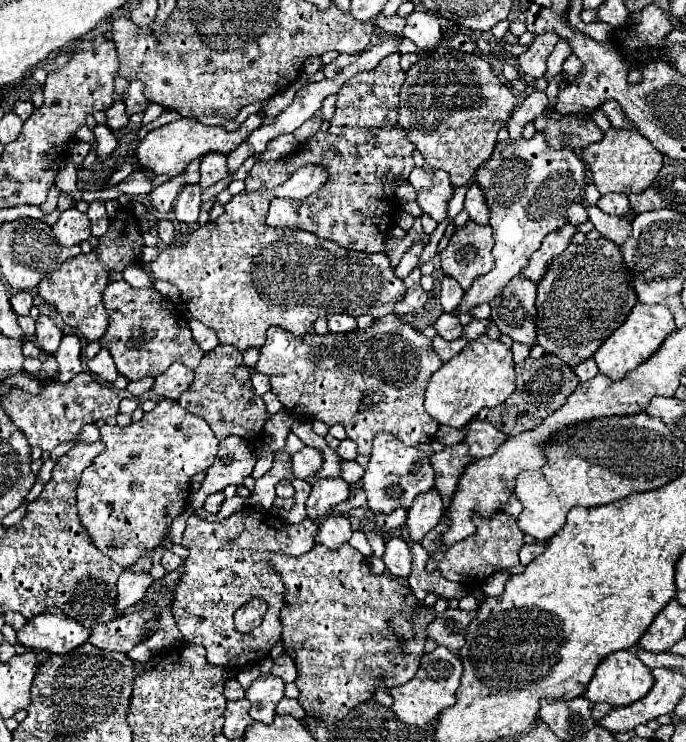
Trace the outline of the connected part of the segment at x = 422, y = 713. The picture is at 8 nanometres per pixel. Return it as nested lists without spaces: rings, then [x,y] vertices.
[[[438,646],[434,652],[424,654],[424,660],[420,660],[420,668],[410,682],[390,690],[390,696],[394,698],[392,712],[404,724],[428,724],[428,722],[436,720],[436,716],[444,708],[454,706],[454,702],[456,702],[454,694],[460,686],[460,676],[462,676],[460,658],[456,654],[452,654],[448,648]]]

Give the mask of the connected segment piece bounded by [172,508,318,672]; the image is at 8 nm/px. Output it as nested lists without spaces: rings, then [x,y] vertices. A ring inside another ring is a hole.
[[[248,508],[248,510],[236,512],[222,522],[208,522],[198,516],[190,516],[188,526],[184,530],[184,538],[182,538],[182,546],[186,546],[190,550],[190,554],[184,560],[184,572],[174,590],[174,600],[172,600],[172,616],[178,624],[178,630],[182,632],[184,640],[206,646],[208,662],[214,666],[232,668],[236,672],[246,666],[260,664],[270,654],[270,650],[280,642],[280,634],[282,634],[280,610],[284,606],[282,578],[268,564],[266,550],[280,550],[286,556],[302,556],[310,548],[314,548],[316,532],[318,532],[318,524],[310,518],[306,518],[300,524],[288,524],[286,520],[272,516],[270,512],[266,512],[262,508]],[[252,598],[262,598],[268,604],[268,612],[264,616],[264,622],[254,632],[240,634],[234,628],[232,616],[244,602],[248,602]]]

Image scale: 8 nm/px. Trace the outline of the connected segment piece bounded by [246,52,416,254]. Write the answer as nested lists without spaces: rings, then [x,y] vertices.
[[[394,52],[372,68],[372,72],[360,72],[344,82],[338,92],[336,112],[326,132],[320,130],[310,136],[302,146],[280,160],[258,162],[252,168],[246,176],[246,190],[276,188],[286,182],[292,172],[308,163],[322,164],[330,172],[328,182],[320,192],[306,200],[274,198],[266,218],[268,226],[308,230],[322,240],[332,240],[342,248],[356,252],[388,254],[386,242],[392,238],[390,226],[400,212],[394,186],[400,178],[408,180],[414,168],[416,150],[408,140],[408,130],[398,124],[398,92],[406,78],[406,72],[400,66],[400,56],[400,52]]]

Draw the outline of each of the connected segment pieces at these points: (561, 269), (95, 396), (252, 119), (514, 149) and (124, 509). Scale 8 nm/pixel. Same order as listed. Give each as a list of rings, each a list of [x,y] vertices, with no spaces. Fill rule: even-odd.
[[[608,238],[570,242],[564,254],[548,264],[548,272],[540,278],[536,310],[536,340],[548,352],[556,354],[570,368],[594,356],[606,338],[628,318],[636,306],[636,292],[626,274],[624,258],[618,244]]]
[[[81,372],[66,384],[56,380],[46,382],[38,396],[12,388],[12,392],[4,396],[2,404],[6,408],[6,414],[12,418],[12,422],[24,432],[30,446],[38,446],[44,452],[50,452],[58,444],[74,440],[82,426],[104,420],[108,416],[116,416],[120,398],[116,390],[93,380],[90,374]]]
[[[254,112],[254,114],[250,114],[250,116],[244,120],[244,124],[242,124],[240,130],[236,130],[236,132],[226,132],[226,130],[220,128],[220,126],[204,126],[204,124],[200,124],[200,122],[196,122],[196,120],[190,120],[190,118],[178,118],[178,120],[166,124],[166,126],[162,126],[162,128],[158,128],[158,130],[148,132],[148,134],[140,140],[138,148],[134,150],[134,156],[136,156],[138,166],[140,166],[142,170],[150,170],[150,172],[154,172],[154,174],[178,176],[178,174],[182,174],[182,172],[186,170],[186,166],[188,166],[194,158],[198,158],[198,156],[204,156],[204,154],[208,154],[208,152],[222,152],[222,154],[232,152],[238,144],[242,144],[242,140],[244,140],[246,136],[252,134],[252,130],[256,130],[256,128],[260,126],[262,120],[264,120],[264,116],[258,114],[258,112]]]
[[[536,132],[532,140],[522,138],[516,142],[506,140],[496,144],[494,154],[486,160],[486,166],[478,170],[474,182],[484,190],[492,212],[490,226],[496,238],[492,250],[496,266],[486,276],[474,280],[456,312],[468,312],[478,304],[496,298],[502,288],[528,264],[532,252],[540,248],[542,238],[566,224],[566,208],[582,196],[586,184],[586,164],[570,148],[550,148],[544,136]]]
[[[176,400],[158,402],[140,422],[126,428],[104,424],[100,434],[106,450],[82,472],[78,518],[96,548],[128,568],[164,540],[168,526],[186,506],[190,478],[214,462],[218,440],[202,418],[184,412]]]

